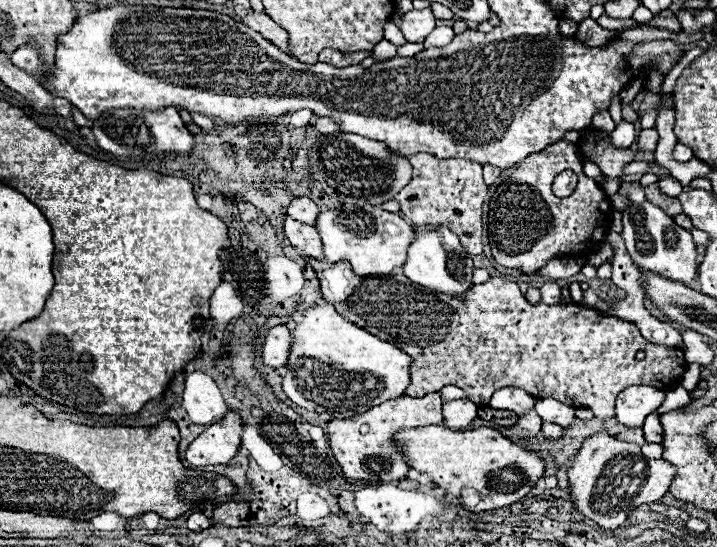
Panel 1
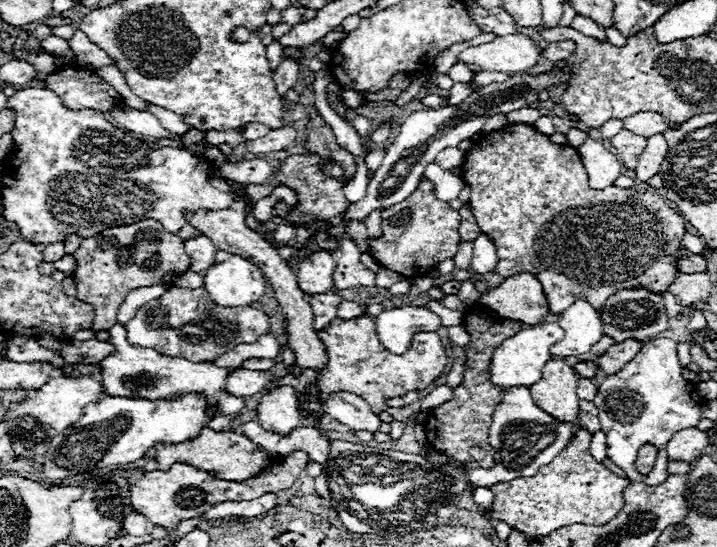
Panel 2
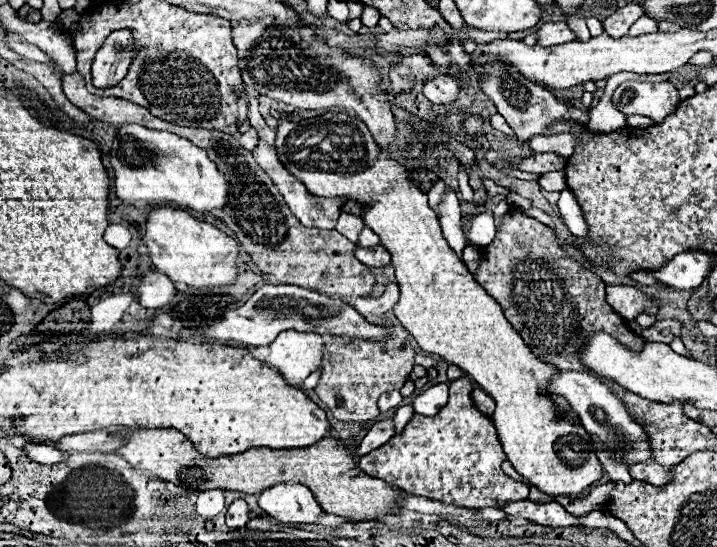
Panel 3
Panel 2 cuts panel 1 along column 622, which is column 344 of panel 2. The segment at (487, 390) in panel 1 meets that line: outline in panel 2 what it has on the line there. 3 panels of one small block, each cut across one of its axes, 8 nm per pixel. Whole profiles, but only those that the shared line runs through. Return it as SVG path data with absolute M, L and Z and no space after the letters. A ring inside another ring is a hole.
M366 316L352 320L336 318L328 328L320 332L320 340L326 346L326 356L328 356L328 364L318 376L318 386L324 392L324 396L336 390L356 392L370 404L372 412L376 414L388 408L386 398L396 398L410 390L428 388L444 372L448 364L446 348L442 346L442 340L436 332L416 334L412 338L412 348L396 356L380 344L374 320Z

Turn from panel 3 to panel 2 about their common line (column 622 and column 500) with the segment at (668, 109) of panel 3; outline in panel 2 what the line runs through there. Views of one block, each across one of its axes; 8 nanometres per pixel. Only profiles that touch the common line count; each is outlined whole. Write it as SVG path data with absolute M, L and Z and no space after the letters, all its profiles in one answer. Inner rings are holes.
M554 68L554 70L542 72L542 74L520 72L516 76L510 76L506 82L500 82L500 84L494 82L494 84L482 86L478 92L472 92L464 102L460 102L456 106L440 106L436 110L412 112L406 118L406 122L400 126L392 144L388 146L380 168L368 180L366 196L358 202L352 202L344 210L344 222L348 222L348 220L364 222L372 210L378 210L378 208L384 210L384 208L390 208L392 204L398 204L400 200L406 200L418 188L418 184L424 176L424 168L430 162L434 162L434 158L440 150L458 146L462 140L472 138L478 130L482 130L486 120L494 114L506 114L516 108L530 108L534 102L540 102L538 96L544 90L562 88L562 92L564 92L566 90L564 86L568 84L570 76L572 76L570 68L562 68L562 70Z

